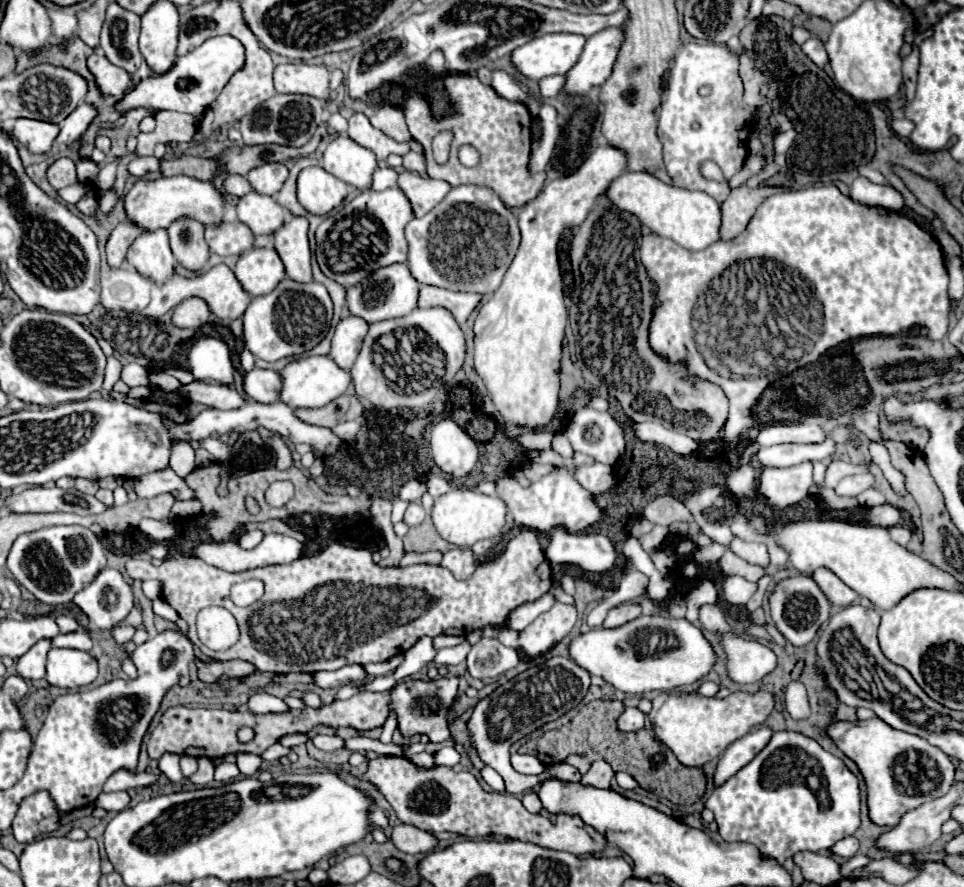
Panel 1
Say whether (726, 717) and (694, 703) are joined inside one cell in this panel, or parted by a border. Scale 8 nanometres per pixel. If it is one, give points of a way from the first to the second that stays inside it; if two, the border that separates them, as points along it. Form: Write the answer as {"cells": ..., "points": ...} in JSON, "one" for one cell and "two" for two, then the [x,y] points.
{"cells":"one","points":[[722,720]]}

